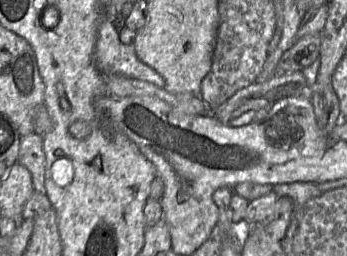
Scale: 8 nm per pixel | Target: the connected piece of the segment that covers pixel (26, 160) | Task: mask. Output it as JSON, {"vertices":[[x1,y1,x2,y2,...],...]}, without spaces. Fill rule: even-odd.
{"vertices":[[32,133,21,137,18,163,30,171,34,191,45,194,46,167,42,136]]}

